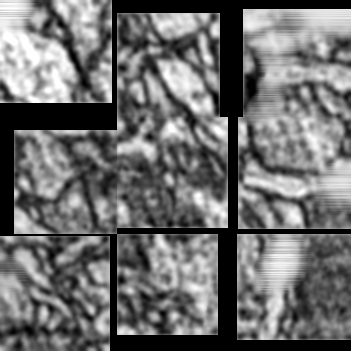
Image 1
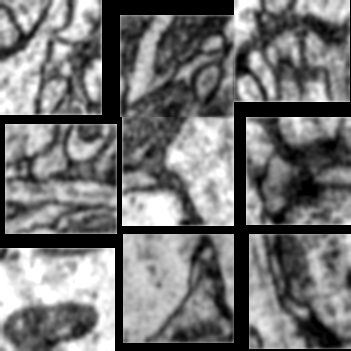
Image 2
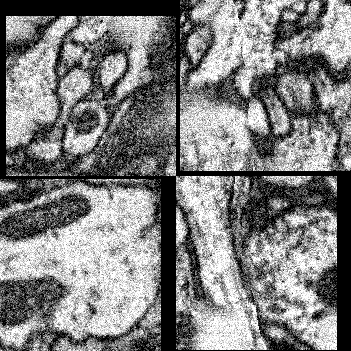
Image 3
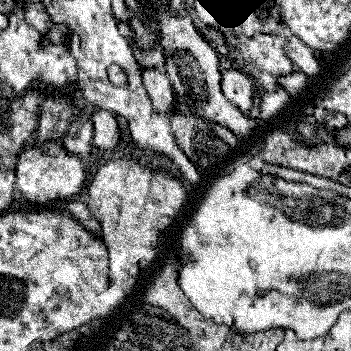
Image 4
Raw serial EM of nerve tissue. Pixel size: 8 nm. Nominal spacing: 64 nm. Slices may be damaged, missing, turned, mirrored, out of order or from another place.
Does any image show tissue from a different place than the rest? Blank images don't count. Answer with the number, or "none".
1

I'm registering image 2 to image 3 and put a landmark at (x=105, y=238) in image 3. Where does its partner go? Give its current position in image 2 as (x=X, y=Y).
(x=130, y=244)

